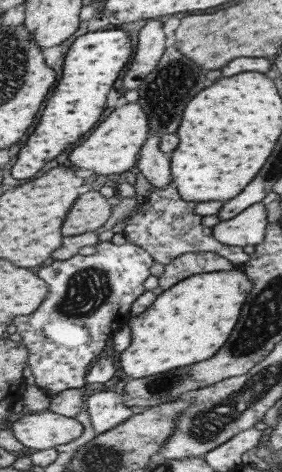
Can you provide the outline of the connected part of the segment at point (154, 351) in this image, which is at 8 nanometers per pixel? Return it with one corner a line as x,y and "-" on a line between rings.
239,267
230,272
198,274
164,292
148,312
132,320
134,344
121,353
124,372
141,379
214,358
234,334
242,308
254,290
254,281
244,272

